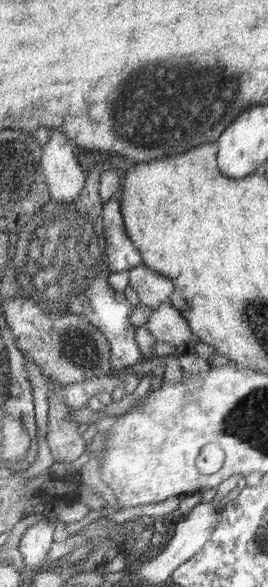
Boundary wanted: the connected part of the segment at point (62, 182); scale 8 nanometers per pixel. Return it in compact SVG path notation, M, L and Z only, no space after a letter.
M60 129L52 130L50 139L43 147L42 167L45 171L46 183L49 185L51 198L62 204L72 204L80 198L86 184L86 173L78 163L79 148L62 134Z

